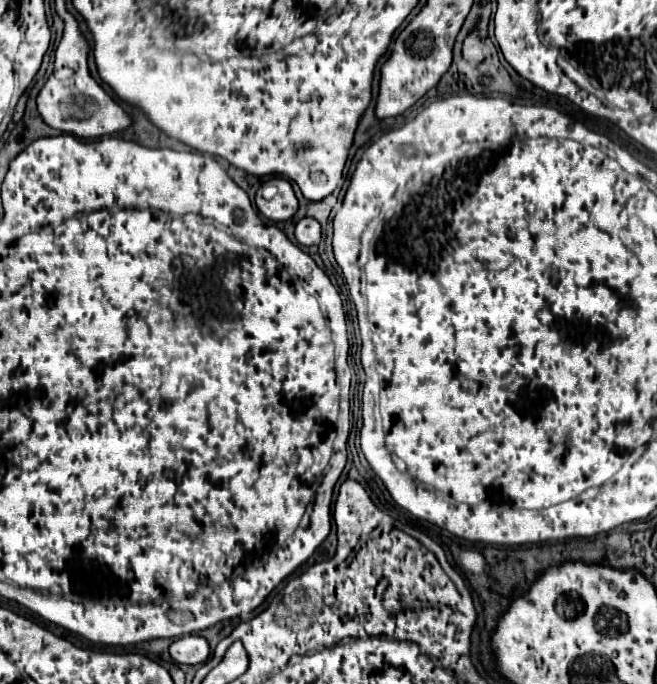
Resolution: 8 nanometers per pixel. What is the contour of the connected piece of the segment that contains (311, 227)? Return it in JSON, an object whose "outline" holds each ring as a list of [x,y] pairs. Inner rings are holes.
{"outline":[[[303,217],[295,225],[295,239],[298,244],[303,246],[312,246],[321,241],[321,225],[313,217]]]}

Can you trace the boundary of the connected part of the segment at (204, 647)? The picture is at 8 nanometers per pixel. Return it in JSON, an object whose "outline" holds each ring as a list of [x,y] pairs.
{"outline":[[[185,635],[171,643],[169,653],[178,664],[202,664],[209,657],[209,643],[201,635]]]}

